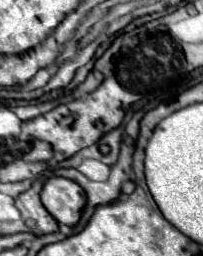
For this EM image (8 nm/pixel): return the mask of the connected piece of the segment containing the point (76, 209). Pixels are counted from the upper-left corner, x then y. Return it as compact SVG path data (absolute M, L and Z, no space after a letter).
M49 178L43 186L41 202L57 222L75 226L85 208L85 190L67 178Z

